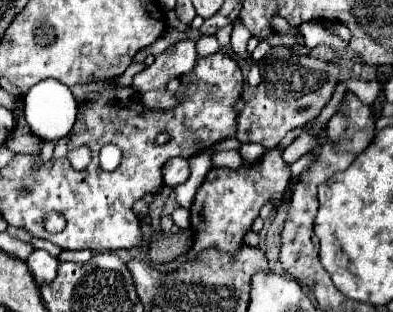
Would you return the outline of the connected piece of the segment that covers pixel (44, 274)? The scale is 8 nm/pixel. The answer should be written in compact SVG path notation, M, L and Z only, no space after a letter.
M34 250L30 254L30 258L26 260L36 284L46 284L52 282L58 274L58 260L54 256L50 256L46 250Z

